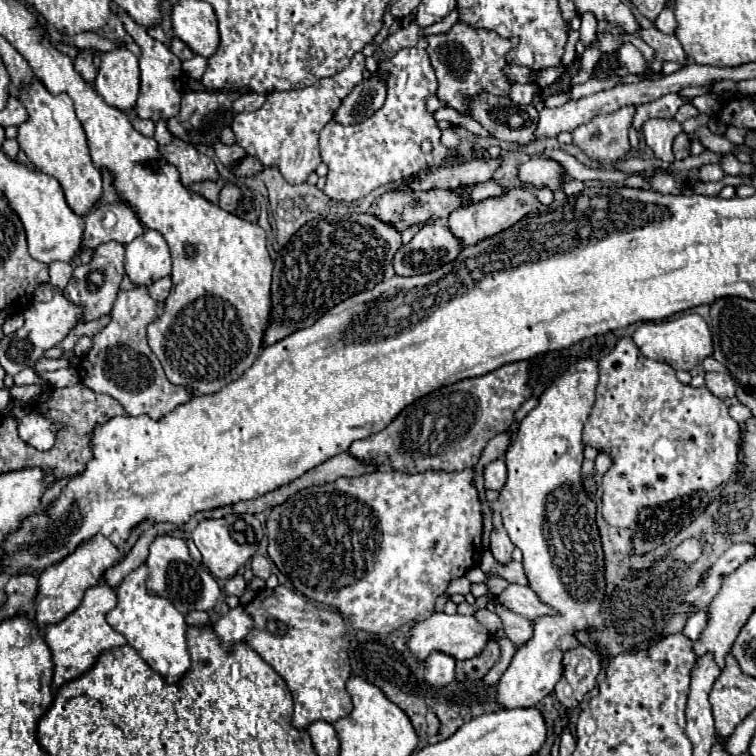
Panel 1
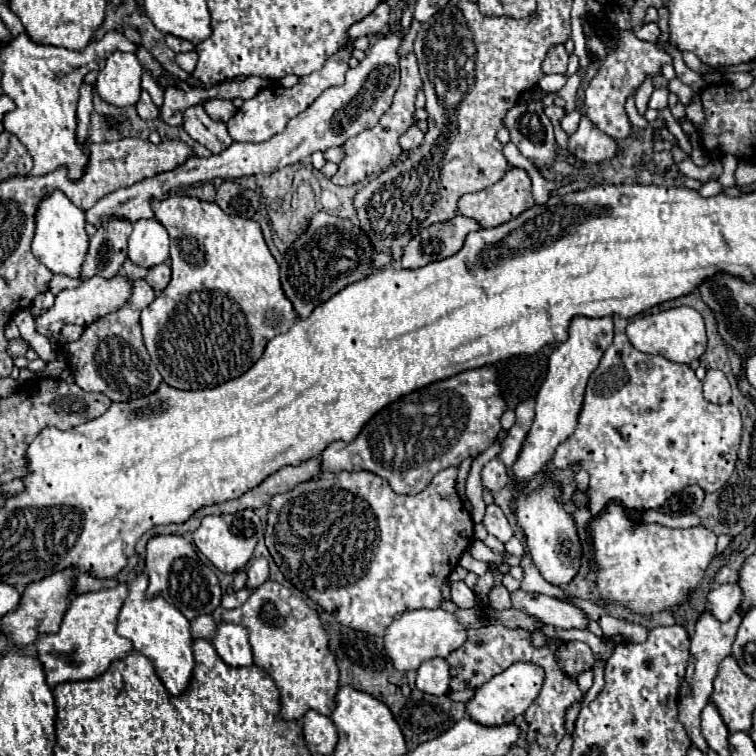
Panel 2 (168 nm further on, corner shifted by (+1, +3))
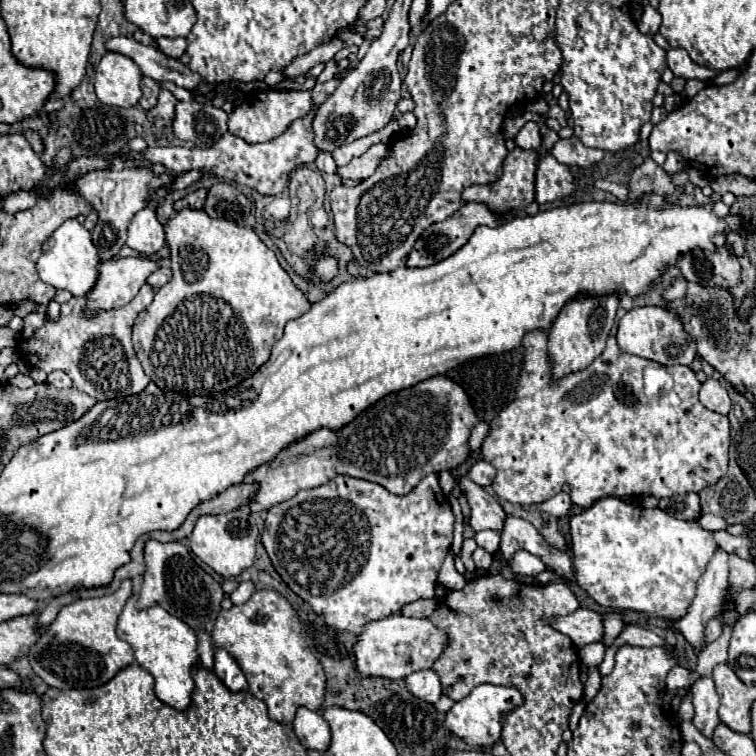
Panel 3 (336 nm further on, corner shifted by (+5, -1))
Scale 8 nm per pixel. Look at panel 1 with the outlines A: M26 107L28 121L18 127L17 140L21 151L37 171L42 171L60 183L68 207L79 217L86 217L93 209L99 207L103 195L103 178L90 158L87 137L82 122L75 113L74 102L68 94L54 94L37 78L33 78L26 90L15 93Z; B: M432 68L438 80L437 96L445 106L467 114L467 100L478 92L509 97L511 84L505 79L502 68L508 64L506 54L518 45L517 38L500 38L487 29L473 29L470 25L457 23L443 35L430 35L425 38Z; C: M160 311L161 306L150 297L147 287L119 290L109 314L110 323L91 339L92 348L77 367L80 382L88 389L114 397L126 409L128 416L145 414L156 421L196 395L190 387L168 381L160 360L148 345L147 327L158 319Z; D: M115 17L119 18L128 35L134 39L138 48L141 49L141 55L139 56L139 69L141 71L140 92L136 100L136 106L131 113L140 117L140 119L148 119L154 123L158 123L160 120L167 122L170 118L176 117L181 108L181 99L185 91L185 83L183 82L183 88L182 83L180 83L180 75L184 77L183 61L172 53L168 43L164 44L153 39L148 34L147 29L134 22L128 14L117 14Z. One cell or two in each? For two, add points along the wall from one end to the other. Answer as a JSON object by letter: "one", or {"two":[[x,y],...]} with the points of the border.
{"A":"one","B":"one","C":"one","D":"one"}

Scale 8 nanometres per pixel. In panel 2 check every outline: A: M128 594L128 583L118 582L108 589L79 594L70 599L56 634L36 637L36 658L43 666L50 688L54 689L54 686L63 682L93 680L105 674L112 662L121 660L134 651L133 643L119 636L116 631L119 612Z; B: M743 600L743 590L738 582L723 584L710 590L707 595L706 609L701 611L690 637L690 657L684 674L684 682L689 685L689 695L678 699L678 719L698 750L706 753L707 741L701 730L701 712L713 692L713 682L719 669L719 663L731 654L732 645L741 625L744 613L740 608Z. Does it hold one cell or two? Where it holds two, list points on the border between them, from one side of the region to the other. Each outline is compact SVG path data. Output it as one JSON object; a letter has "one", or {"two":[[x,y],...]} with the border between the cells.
{"A":"one","B":{"two":[[739,608],[724,622],[705,609]]}}

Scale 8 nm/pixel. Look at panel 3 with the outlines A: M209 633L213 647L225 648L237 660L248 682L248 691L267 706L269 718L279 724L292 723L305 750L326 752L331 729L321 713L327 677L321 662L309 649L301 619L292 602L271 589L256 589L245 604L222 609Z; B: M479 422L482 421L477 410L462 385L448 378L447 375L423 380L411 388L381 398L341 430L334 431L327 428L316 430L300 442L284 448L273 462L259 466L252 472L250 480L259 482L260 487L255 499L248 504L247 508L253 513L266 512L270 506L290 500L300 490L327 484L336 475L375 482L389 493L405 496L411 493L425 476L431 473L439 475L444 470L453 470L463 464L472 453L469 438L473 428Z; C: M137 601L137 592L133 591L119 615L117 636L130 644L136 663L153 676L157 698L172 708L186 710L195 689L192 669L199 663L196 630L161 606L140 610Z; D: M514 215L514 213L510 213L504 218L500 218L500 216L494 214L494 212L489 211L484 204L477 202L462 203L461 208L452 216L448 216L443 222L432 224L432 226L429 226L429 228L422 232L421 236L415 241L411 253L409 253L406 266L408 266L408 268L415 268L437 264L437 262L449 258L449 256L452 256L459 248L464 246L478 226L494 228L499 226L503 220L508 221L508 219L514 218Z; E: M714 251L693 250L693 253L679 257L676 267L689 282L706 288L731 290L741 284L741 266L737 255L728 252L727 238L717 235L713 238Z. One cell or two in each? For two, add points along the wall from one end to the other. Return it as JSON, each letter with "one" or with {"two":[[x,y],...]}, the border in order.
{"A":{"two":[[320,712],[301,706],[295,712],[292,723]]},"B":"one","C":"one","D":"one","E":"one"}

